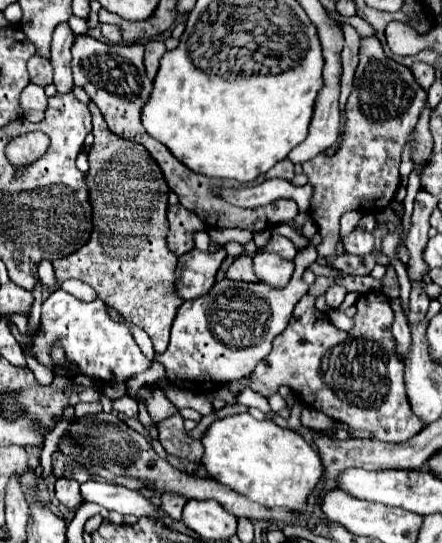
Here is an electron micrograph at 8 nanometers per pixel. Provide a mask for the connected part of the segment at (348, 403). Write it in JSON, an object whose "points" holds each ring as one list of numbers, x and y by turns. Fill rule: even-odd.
{"points":[[368,292,358,298,354,330,342,332,316,310,314,296,306,294,294,308,286,332,278,334,272,352,258,362,256,370,242,380,224,384,232,392,252,388,262,396,272,396,280,386,288,386,304,406,324,412,332,420,346,422,352,430,368,430,380,442,406,442,422,430,418,418,410,412,404,390,404,364,394,352,391,327,394,310,381,292],[380,350,386,362,386,378,380,378]]}

